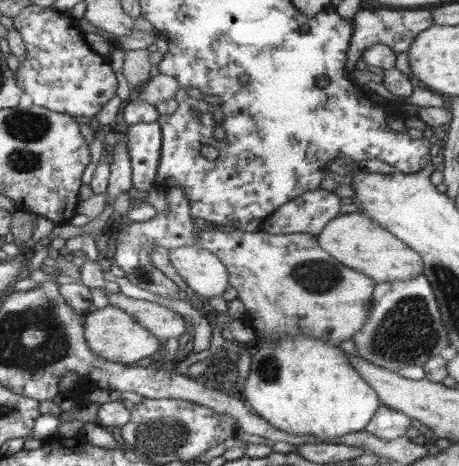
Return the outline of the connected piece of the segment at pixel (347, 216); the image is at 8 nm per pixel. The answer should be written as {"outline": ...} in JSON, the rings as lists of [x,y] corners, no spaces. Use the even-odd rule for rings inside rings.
{"outline":[[[361,212],[340,214],[330,220],[316,237],[318,244],[326,252],[331,253],[346,267],[365,273],[377,283],[410,280],[425,272],[421,253],[398,240],[392,232]]]}

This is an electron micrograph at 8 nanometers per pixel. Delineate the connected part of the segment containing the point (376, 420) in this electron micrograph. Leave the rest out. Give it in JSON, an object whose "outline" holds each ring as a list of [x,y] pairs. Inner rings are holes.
{"outline":[[[382,405],[365,431],[382,440],[396,440],[408,432],[408,428],[411,426],[410,419],[406,413]]]}

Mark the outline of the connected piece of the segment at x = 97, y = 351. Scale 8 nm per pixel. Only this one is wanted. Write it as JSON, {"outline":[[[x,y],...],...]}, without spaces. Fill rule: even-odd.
{"outline":[[[110,305],[88,314],[85,322],[85,339],[89,343],[89,349],[99,359],[126,365],[134,365],[138,360],[148,358],[161,348],[158,345],[160,339],[149,329],[138,324],[130,313]]]}

